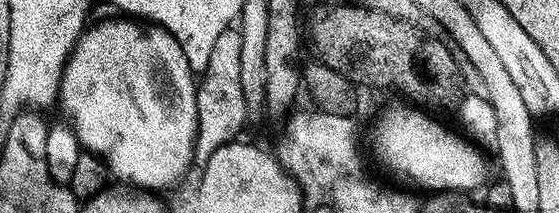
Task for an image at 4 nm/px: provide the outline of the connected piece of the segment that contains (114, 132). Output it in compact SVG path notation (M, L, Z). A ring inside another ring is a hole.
M118 17L122 19L106 19L103 23L87 26L82 32L82 36L78 38L78 44L72 49L72 53L66 59L66 68L62 70L62 80L58 85L57 102L62 103L62 111L67 120L72 124L78 142L89 154L98 156L103 163L106 164L106 170L111 176L114 175L115 180L121 181L123 184L140 187L144 191L153 191L162 193L165 187L174 187L186 175L186 170L192 167L194 160L194 147L197 141L198 133L198 117L197 117L197 91L198 83L196 82L196 72L190 68L188 57L184 57L184 49L180 49L180 45L176 41L176 37L172 37L172 33L168 33L164 28L157 25L147 25L142 21L135 21L130 17ZM157 155L162 155L162 179L145 179L142 175L130 171L130 162L133 159L154 159Z

